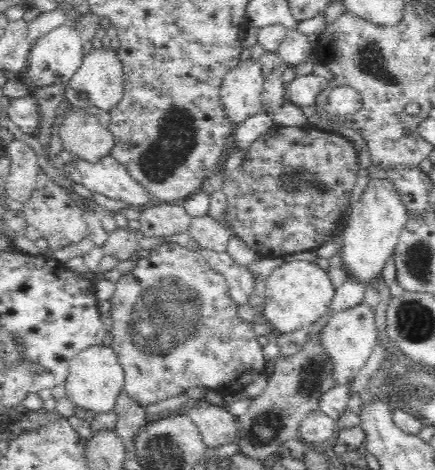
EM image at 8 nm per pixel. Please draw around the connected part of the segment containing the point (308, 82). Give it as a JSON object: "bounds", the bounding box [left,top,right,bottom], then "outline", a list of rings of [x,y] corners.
{"bounds":[287,72,328,107],"outline":[[[313,72],[290,81],[287,87],[287,100],[298,107],[313,106],[316,97],[327,87],[328,80]]]}

